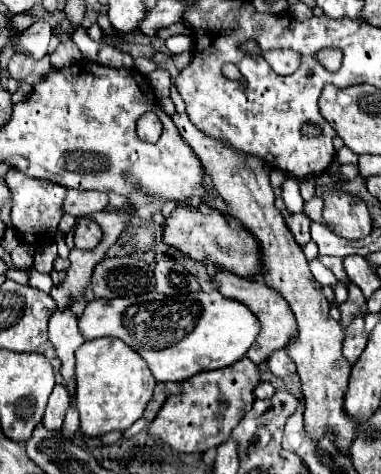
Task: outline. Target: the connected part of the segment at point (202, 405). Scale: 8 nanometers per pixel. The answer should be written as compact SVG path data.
M247 356L225 370L207 370L181 382L181 394L165 400L161 412L151 422L149 432L159 436L179 454L201 454L211 446L219 446L231 436L233 426L253 406L255 388L261 382L259 368Z

